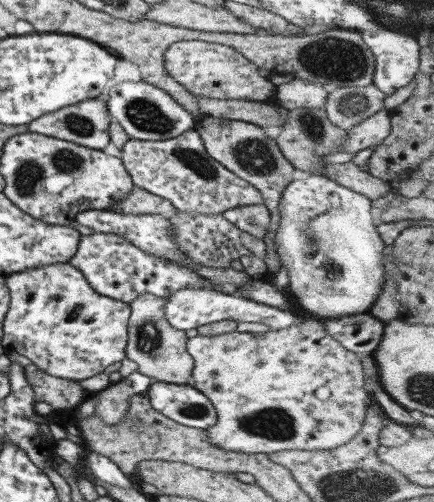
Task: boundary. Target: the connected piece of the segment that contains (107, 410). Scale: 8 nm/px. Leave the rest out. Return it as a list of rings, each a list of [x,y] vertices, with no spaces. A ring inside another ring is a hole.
[[[134,371],[93,394],[96,397],[93,410],[96,411],[96,417],[106,426],[118,426],[127,413],[128,399],[132,395],[145,393],[153,381],[153,378]]]

